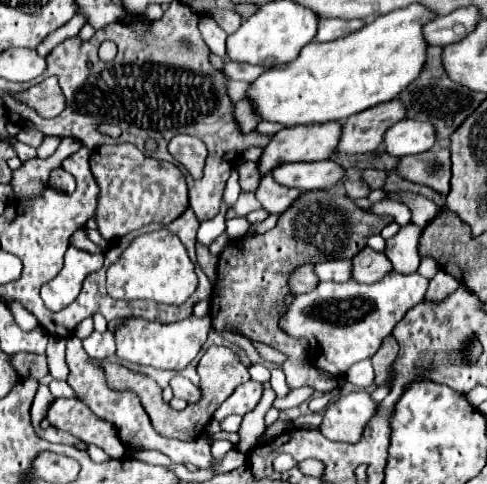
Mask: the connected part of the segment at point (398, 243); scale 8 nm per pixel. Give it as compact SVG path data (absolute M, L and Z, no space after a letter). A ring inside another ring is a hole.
M407 224L399 230L399 234L387 240L385 256L391 260L395 272L412 274L417 271L420 265L418 244L421 232L423 232L421 226Z

